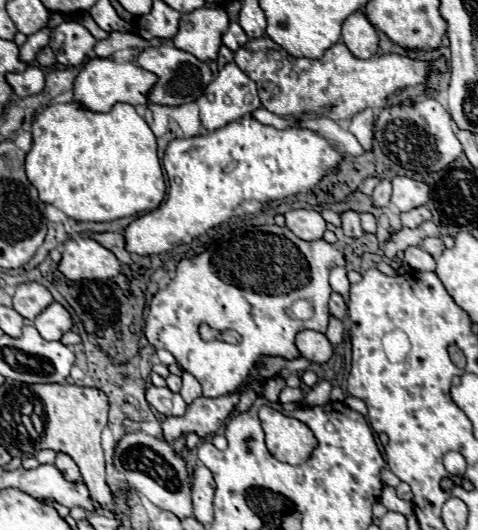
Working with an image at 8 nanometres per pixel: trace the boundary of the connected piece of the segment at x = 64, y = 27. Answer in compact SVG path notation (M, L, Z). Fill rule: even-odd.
M66 21L52 31L50 47L64 67L80 67L96 45L96 37L78 21Z

